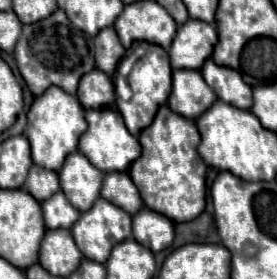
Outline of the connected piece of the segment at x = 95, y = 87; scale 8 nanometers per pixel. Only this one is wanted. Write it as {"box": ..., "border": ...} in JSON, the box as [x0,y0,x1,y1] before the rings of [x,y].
{"box":[78,71,114,109],"border":[[[90,71],[90,75],[84,75],[78,85],[78,99],[84,109],[98,109],[108,107],[114,103],[114,83],[104,71]]]}

